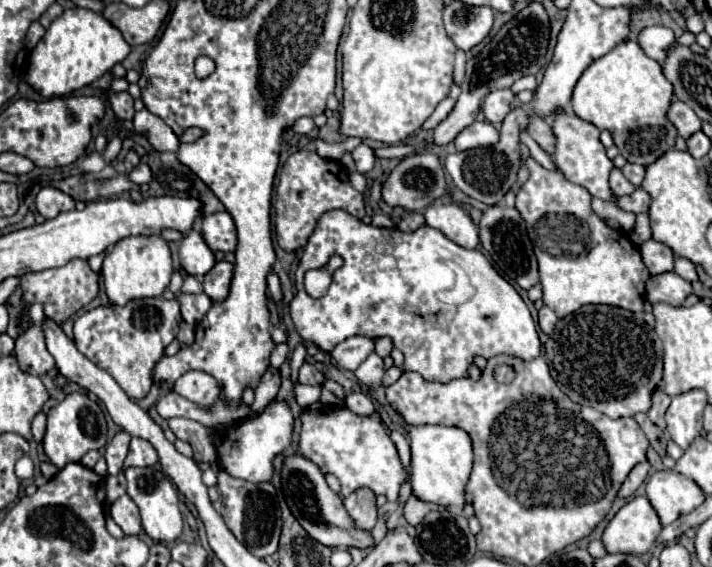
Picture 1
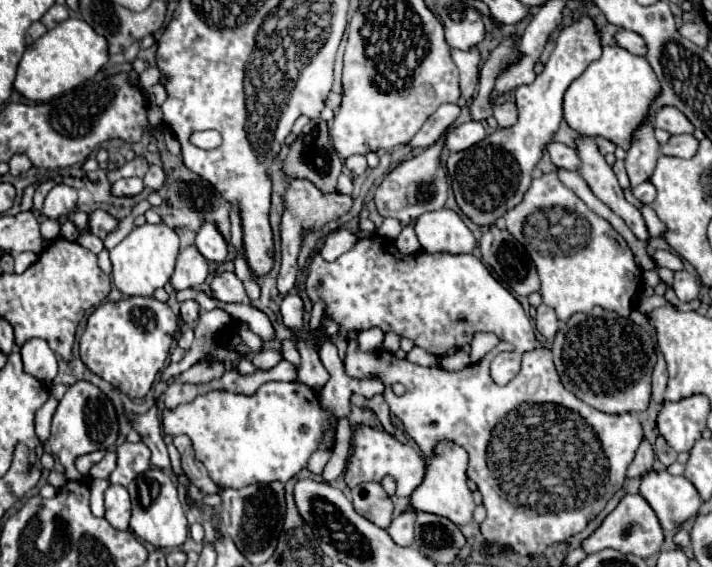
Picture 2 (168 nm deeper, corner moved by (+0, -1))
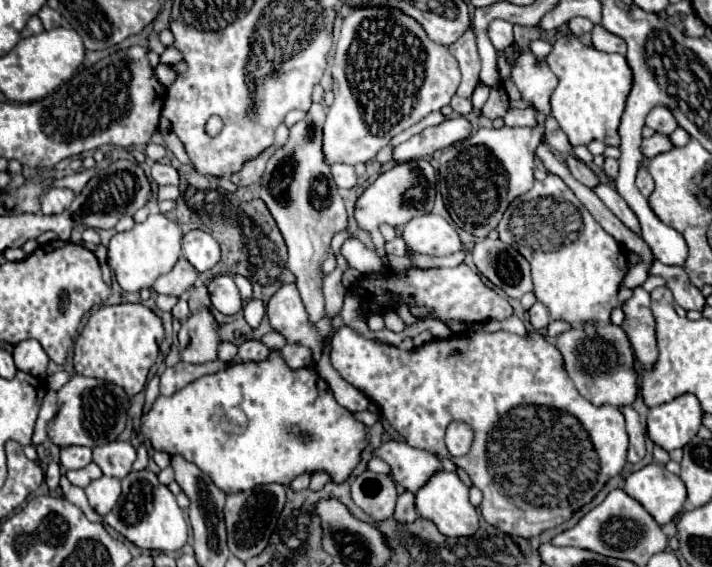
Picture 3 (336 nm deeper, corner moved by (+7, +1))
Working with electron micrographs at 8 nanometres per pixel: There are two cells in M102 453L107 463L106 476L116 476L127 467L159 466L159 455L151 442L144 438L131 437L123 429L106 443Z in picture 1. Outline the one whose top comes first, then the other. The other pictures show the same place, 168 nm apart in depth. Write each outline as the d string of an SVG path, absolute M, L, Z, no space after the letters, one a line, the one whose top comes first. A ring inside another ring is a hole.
M120 429L114 434L113 439L106 443L103 449L103 455L107 463L106 476L116 476L124 471L124 463L129 453L131 436L130 434Z
M131 437L129 453L125 459L124 468L127 467L156 467L159 466L157 450L144 438Z

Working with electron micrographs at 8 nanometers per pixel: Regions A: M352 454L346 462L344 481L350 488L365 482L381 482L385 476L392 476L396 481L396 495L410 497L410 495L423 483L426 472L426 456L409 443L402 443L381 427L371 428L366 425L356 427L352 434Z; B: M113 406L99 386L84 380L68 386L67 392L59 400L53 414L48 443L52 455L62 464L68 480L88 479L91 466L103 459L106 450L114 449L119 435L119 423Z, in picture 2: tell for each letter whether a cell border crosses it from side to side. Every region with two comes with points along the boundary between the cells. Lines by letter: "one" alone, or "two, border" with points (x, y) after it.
A: one
B: two, border (105, 450), (97, 449), (86, 452), (73, 462), (76, 470), (85, 478)

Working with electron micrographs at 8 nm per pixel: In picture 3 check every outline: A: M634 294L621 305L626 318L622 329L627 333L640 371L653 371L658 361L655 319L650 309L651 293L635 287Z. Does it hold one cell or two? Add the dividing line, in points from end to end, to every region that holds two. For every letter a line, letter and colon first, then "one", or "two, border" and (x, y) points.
A: one

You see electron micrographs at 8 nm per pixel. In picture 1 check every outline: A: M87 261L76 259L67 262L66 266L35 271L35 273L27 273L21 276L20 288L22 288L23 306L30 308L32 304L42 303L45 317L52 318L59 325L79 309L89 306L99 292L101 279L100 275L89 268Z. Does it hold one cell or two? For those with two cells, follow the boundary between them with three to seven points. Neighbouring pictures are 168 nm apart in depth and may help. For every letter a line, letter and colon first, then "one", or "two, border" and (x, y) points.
A: one

